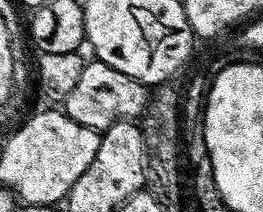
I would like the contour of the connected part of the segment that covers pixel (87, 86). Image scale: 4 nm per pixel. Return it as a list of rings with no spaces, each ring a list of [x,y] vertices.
[[[91,58],[84,63],[77,86],[69,90],[61,102],[61,108],[73,122],[102,134],[118,120],[138,121],[147,108],[148,99],[148,85],[129,78],[129,74],[121,74],[121,70],[113,70],[113,66],[105,62]]]

